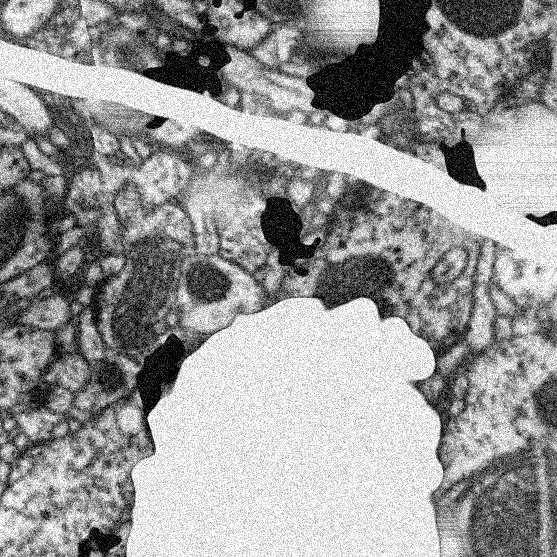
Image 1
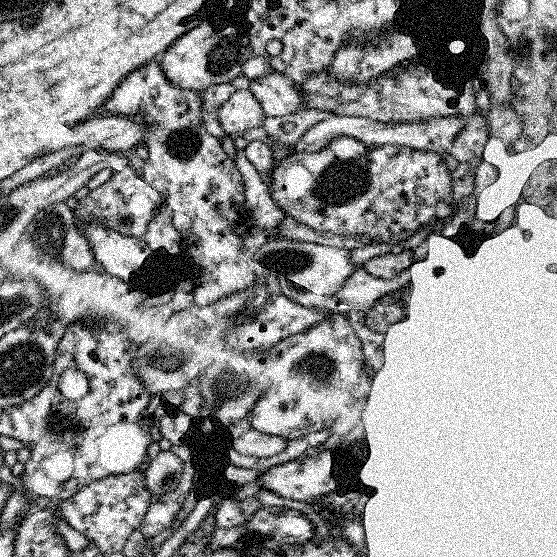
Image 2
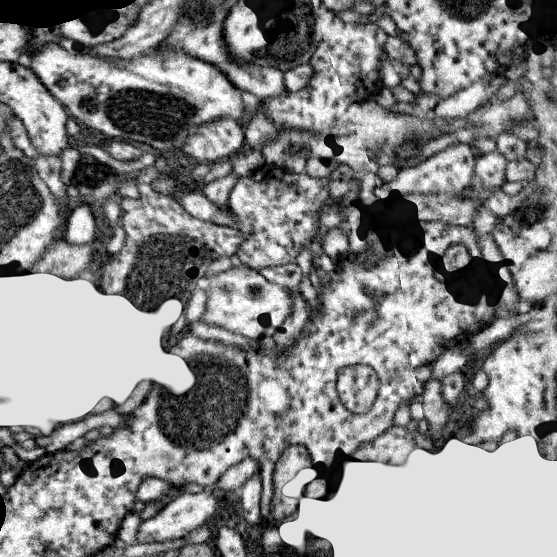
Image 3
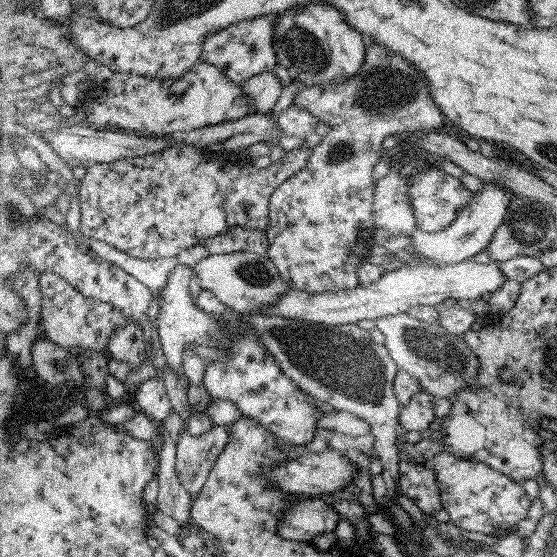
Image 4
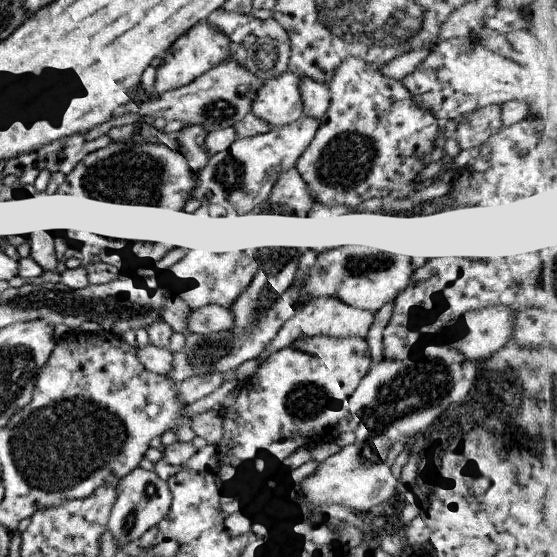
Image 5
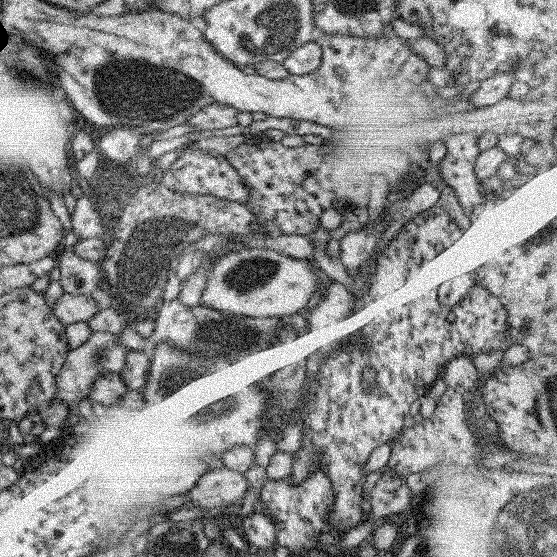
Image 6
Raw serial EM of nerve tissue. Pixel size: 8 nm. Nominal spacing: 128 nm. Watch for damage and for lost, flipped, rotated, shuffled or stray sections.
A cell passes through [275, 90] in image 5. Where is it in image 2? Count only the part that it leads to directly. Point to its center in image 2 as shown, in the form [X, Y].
[244, 113]

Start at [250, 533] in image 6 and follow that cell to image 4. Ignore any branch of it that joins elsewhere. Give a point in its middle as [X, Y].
[312, 518]

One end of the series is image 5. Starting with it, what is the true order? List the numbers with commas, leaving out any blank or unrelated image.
5, 2, 4, 6, 3, 1

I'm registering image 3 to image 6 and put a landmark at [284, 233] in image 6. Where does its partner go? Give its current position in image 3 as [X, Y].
[288, 261]

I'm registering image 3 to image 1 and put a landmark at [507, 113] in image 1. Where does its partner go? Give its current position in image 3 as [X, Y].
[489, 115]

